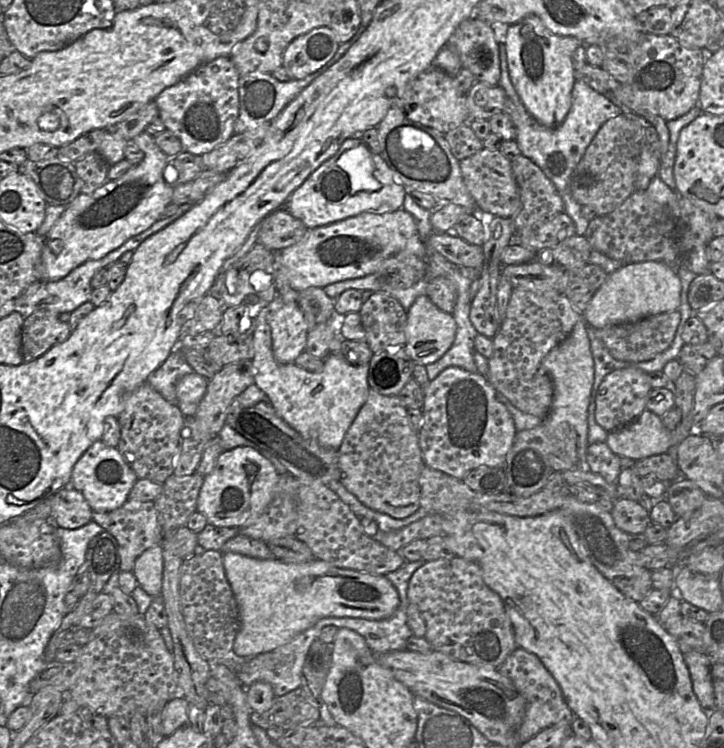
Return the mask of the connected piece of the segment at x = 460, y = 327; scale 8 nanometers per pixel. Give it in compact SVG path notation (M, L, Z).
M470 288L467 296L457 290L457 299L452 315L456 321L457 331L450 349L436 362L426 365L428 378L434 380L444 369L448 367L460 367L468 372L477 373L474 362L474 340L478 332L470 320L471 298Z

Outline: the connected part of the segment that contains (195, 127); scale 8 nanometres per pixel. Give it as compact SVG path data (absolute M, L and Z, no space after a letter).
M221 56L201 64L154 99L159 110L158 117L166 129L180 139L184 151L203 155L234 135L233 128L239 115L239 78L231 58Z

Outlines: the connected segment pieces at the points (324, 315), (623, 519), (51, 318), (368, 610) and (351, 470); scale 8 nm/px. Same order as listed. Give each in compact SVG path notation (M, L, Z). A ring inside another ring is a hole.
M309 287L299 290L297 304L304 314L309 330L336 317L335 300L328 297L323 288Z
M621 497L611 510L615 525L628 534L643 534L650 524L650 512L639 502Z
M38 310L24 320L21 333L23 362L33 361L70 336L68 323L59 320L58 315Z
M226 552L223 553L223 566L240 615L240 629L234 641L233 651L235 655L243 658L271 652L289 643L321 618L349 617L381 620L392 616L400 603L397 589L385 575L372 575L338 568L319 559L306 563L286 563L278 559L262 560Z
M370 389L368 398L359 413L357 414L355 420L350 426L348 432L346 433L341 446L338 449L338 465L342 472L342 477L340 482L345 486L345 488L352 494L354 494L364 505L367 507L385 513L396 519L404 519L414 514L421 507L421 489L420 489L420 474L425 467L425 462L423 459L423 454L419 445L418 432L413 429L408 415L408 408L400 399L399 395L396 396L385 396L378 393L374 389Z

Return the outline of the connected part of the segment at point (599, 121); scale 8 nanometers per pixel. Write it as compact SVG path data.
M494 23L491 26L499 46L499 86L505 91L507 97L513 102L521 116L521 125L516 129L516 142L520 149L520 154L532 160L553 183L563 201L564 213L574 222L576 235L584 235L589 220L582 215L582 206L572 196L570 184L571 175L600 127L607 120L620 115L621 108L577 77L571 93L571 107L564 121L554 128L542 126L528 113L509 77L506 48L504 44L509 25L505 23Z

